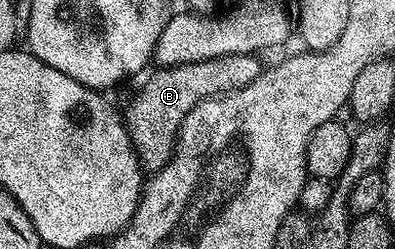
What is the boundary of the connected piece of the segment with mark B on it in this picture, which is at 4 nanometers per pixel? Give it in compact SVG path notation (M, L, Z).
M256 54L225 55L199 61L197 64L154 70L154 75L142 85L141 92L134 97L133 104L129 107L129 115L127 114L129 136L137 148L142 168L149 173L162 171L173 160L173 152L177 150L177 136L181 133L181 126L187 113L191 113L191 109L195 109L195 105L199 105L204 99L215 99L219 95L228 95L231 91L238 91L251 85L251 81L258 79L263 70L263 64L259 60L261 59Z

